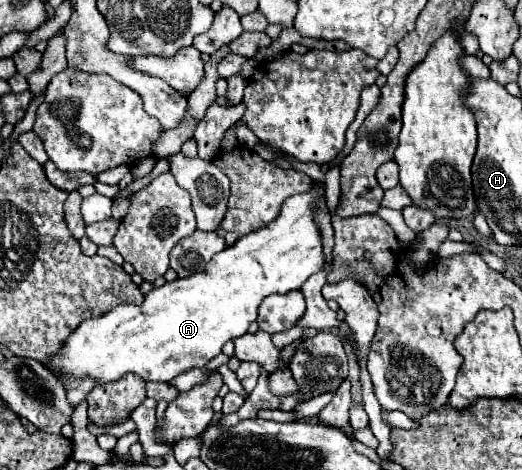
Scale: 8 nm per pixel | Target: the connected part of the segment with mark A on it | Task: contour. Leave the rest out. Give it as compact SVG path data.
M313 185L309 191L291 195L283 203L277 219L269 225L247 233L245 237L237 239L231 247L219 251L205 267L205 271L195 273L185 279L175 279L165 283L159 289L153 289L143 305L117 305L105 317L95 317L83 321L77 331L67 339L61 347L59 355L51 359L51 367L59 369L61 373L73 375L77 379L89 375L99 385L117 381L125 373L137 373L145 381L171 381L179 373L205 367L213 357L221 353L221 347L247 333L249 325L257 319L257 309L263 299L271 293L287 293L301 289L301 285L325 265L323 253L323 237L315 223L315 207L325 197L323 185Z

